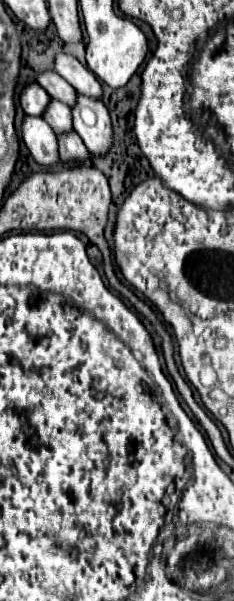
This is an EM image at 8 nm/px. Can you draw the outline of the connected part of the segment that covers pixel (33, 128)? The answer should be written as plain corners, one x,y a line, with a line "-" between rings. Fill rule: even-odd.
26,115
20,127
20,135
28,151
40,165
54,165
58,161
56,133
42,117

